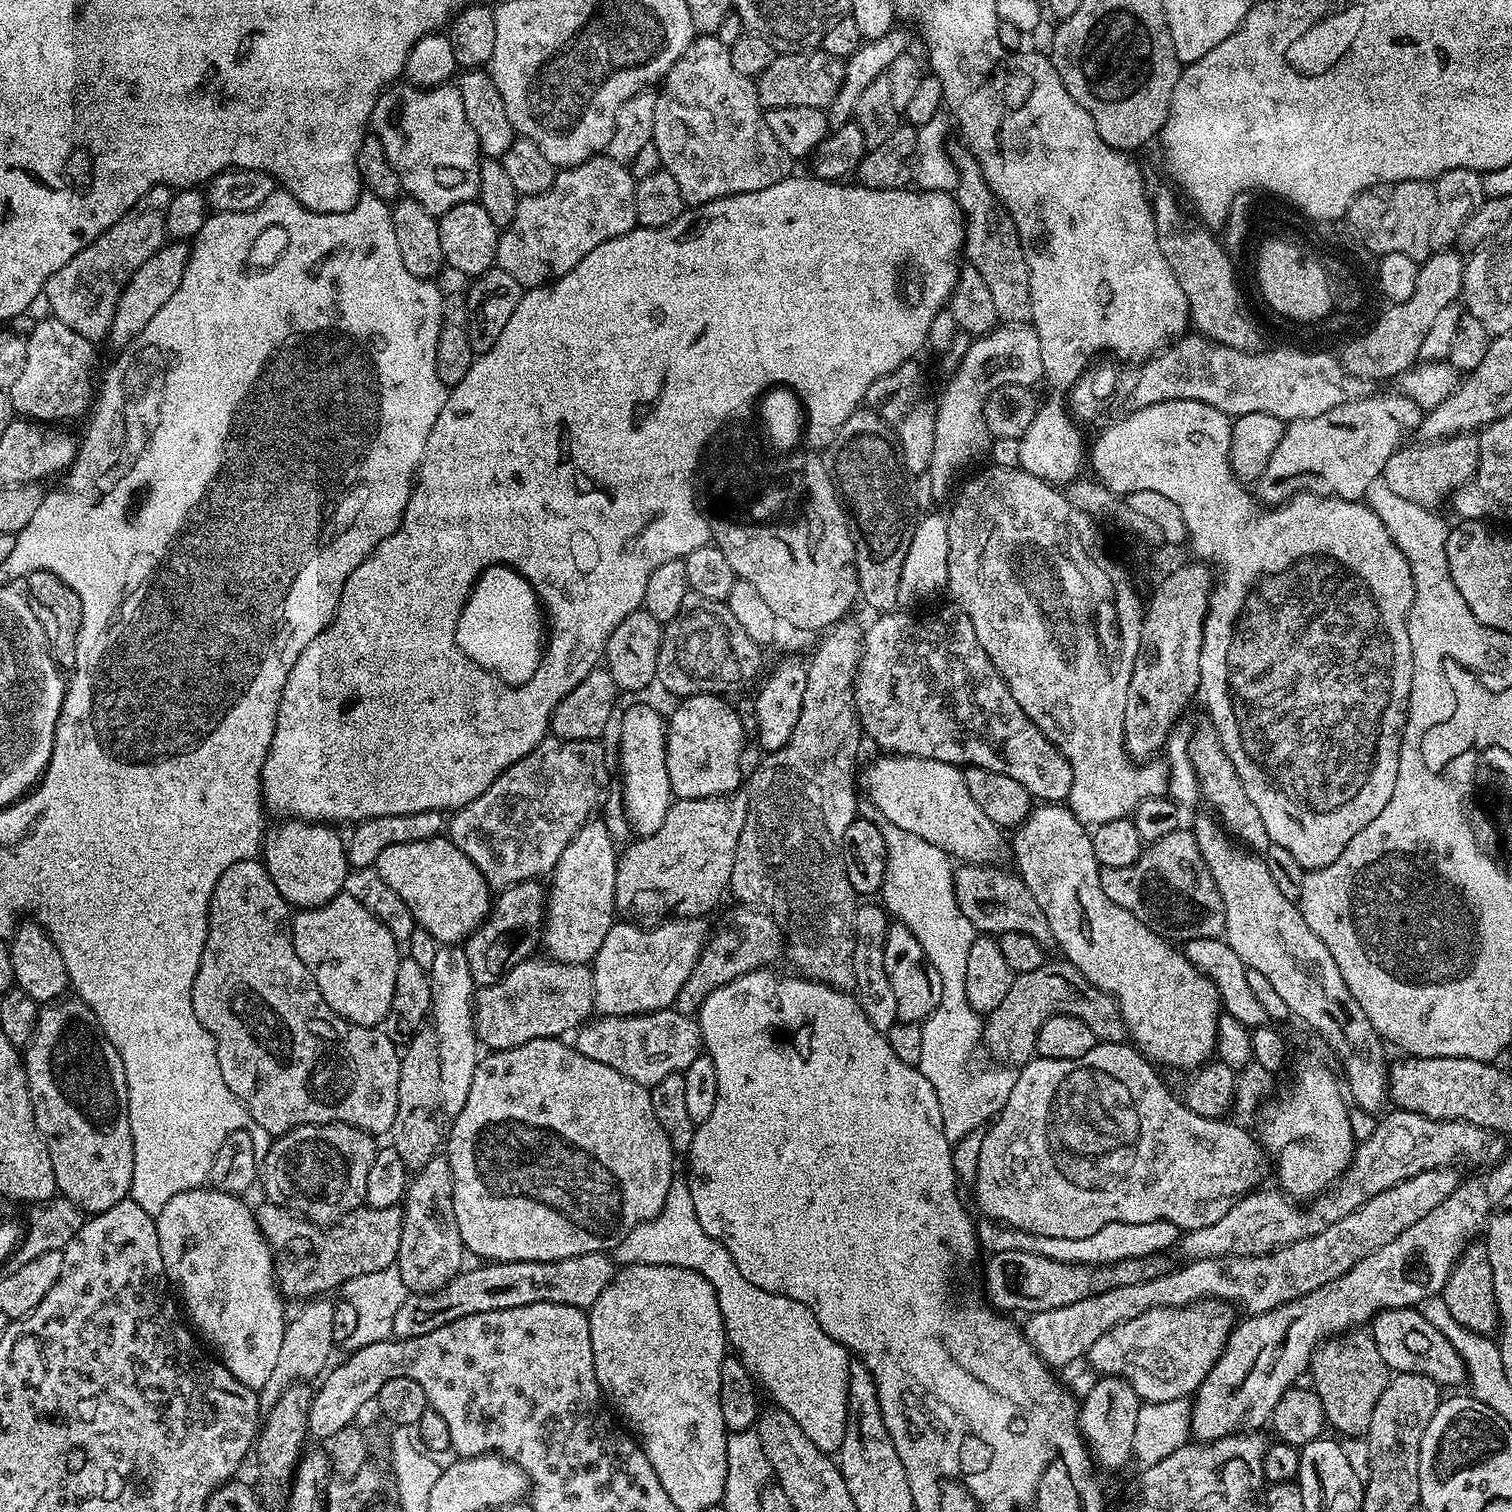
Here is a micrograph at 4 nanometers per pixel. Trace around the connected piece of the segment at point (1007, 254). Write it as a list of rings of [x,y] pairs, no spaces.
[[[953,143],[950,148],[952,161],[958,170],[958,186],[954,193],[960,211],[964,213],[964,247],[962,256],[967,263],[982,274],[994,301],[994,310],[998,310],[998,321],[1005,325],[1028,324],[1032,319],[1032,307],[1030,306],[1030,274],[1024,261],[1024,247],[1020,241],[1018,230],[1014,226],[1014,218],[1006,210],[1004,203],[999,200],[994,190],[986,182],[982,174],[980,164],[974,158],[974,154],[963,143]]]

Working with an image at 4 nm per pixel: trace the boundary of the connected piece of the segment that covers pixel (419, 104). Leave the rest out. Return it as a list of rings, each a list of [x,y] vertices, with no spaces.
[[[407,82],[393,83],[376,99],[370,128],[382,142],[382,150],[386,150],[386,158],[390,158],[394,174],[398,174],[401,189],[422,202],[422,206],[426,206],[432,216],[439,218],[446,210],[479,197],[482,159],[480,139],[466,118],[466,106],[462,104],[462,94],[458,94],[455,83],[449,82],[437,88],[416,88]]]

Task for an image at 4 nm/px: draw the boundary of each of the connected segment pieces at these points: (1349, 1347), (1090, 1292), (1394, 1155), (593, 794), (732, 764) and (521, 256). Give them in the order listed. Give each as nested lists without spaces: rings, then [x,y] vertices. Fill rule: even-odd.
[[[1349,1330],[1324,1341],[1312,1356],[1310,1365],[1311,1387],[1322,1402],[1325,1421],[1341,1432],[1344,1438],[1360,1438],[1367,1433],[1374,1406],[1382,1398],[1390,1379],[1390,1369],[1382,1362],[1378,1346],[1368,1330]]]
[[[1002,1251],[989,1257],[986,1268],[987,1301],[1000,1312],[1048,1311],[1058,1306],[1070,1306],[1082,1298],[1090,1298],[1097,1292],[1114,1290],[1118,1286],[1134,1286],[1134,1282],[1146,1282],[1165,1271],[1159,1255],[1138,1256],[1119,1260],[1113,1264],[1067,1264],[1061,1260],[1046,1258],[1032,1251]]]
[[[1392,1110],[1389,1116],[1383,1116],[1379,1117],[1381,1120],[1377,1122],[1376,1129],[1357,1143],[1352,1162],[1344,1175],[1307,1207],[1293,1202],[1280,1190],[1249,1192],[1237,1204],[1230,1206],[1214,1226],[1202,1226],[1202,1230],[1183,1233],[1178,1248],[1185,1252],[1188,1260],[1206,1260],[1215,1256],[1264,1256],[1285,1244],[1310,1238],[1326,1230],[1326,1226],[1334,1226],[1334,1222],[1361,1208],[1367,1200],[1374,1198],[1374,1194],[1382,1194],[1382,1190],[1390,1190],[1418,1174],[1455,1165],[1455,1160],[1480,1164],[1483,1160],[1495,1161],[1501,1155],[1499,1135],[1465,1120],[1435,1120],[1403,1110]]]
[[[549,735],[542,742],[538,742],[538,746],[534,746],[534,750],[530,750],[530,754],[526,754],[521,760],[514,762],[514,766],[510,766],[498,778],[494,778],[494,782],[490,782],[490,786],[486,786],[484,793],[478,798],[474,798],[474,802],[455,809],[451,813],[446,824],[446,835],[458,850],[462,850],[462,854],[466,854],[466,858],[470,858],[470,862],[474,862],[474,866],[478,866],[478,870],[483,874],[484,881],[487,882],[489,889],[503,890],[512,884],[517,884],[520,880],[544,878],[556,867],[562,850],[566,850],[566,846],[572,841],[574,834],[578,834],[580,827],[588,823],[590,817],[595,813],[592,811],[599,804],[601,807],[602,801],[605,799],[604,779],[608,776],[608,768],[604,765],[604,748],[602,745],[603,743],[600,740],[559,740],[558,737]]]
[[[697,692],[694,696],[683,697],[679,701],[680,704],[672,712],[672,717],[669,715],[666,720],[666,735],[668,741],[666,742],[666,770],[670,778],[670,786],[672,787],[673,797],[687,798],[693,796],[694,798],[702,798],[703,796],[727,796],[739,789],[742,784],[742,776],[740,780],[740,755],[744,752],[744,724],[740,721],[740,716],[727,704],[725,697],[720,694],[713,694],[711,692]]]
[[[606,154],[591,156],[586,162],[576,164],[573,168],[557,171],[554,182],[542,194],[520,197],[518,210],[514,210],[514,222],[510,222],[510,226],[500,232],[500,241],[496,247],[496,264],[502,270],[506,270],[506,274],[510,274],[510,278],[514,278],[514,282],[518,282],[521,289],[524,290],[543,288],[551,284],[552,281],[562,278],[567,272],[574,270],[578,266],[578,262],[582,262],[582,258],[586,258],[586,254],[590,254],[590,250],[594,250],[594,246],[602,246],[602,242],[610,242],[610,238],[618,238],[637,227],[635,208],[636,186],[637,179],[632,175],[631,171],[625,165],[614,162]]]

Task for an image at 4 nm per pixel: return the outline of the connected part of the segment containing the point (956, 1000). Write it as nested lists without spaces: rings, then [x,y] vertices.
[[[884,822],[880,824],[882,838],[886,842],[886,874],[882,889],[882,904],[899,923],[904,924],[918,938],[922,950],[926,950],[926,958],[934,962],[938,974],[942,978],[942,1002],[920,1024],[922,1030],[922,1058],[918,1065],[920,1072],[934,1086],[934,1094],[938,1094],[938,1106],[942,1109],[942,1130],[946,1130],[946,1138],[959,1142],[967,1138],[971,1132],[979,1133],[993,1118],[999,1117],[1006,1106],[1006,1098],[1014,1090],[1017,1069],[1007,1066],[992,1066],[981,1072],[972,1073],[968,1067],[972,1064],[972,1051],[982,1044],[982,1016],[966,1002],[966,957],[970,955],[970,946],[977,938],[976,927],[962,914],[954,894],[953,861],[938,846],[930,846],[918,834],[910,834],[898,826]]]

